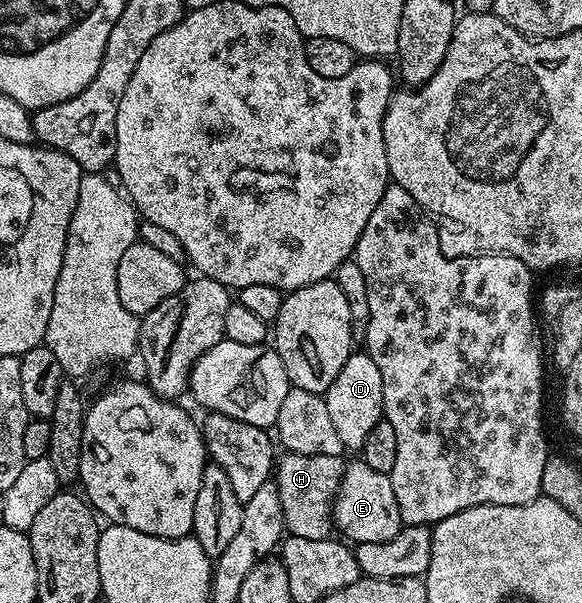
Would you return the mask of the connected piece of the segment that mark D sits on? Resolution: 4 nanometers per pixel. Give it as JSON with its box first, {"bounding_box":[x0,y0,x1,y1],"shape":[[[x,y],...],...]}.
{"bounding_box":[323,349,383,448],"shape":[[[357,349],[347,357],[343,369],[339,369],[339,377],[335,377],[323,398],[327,405],[327,414],[331,416],[331,425],[335,425],[335,433],[339,433],[342,448],[364,448],[371,429],[375,429],[377,422],[383,418],[383,373],[379,371],[379,365],[375,365],[368,351]]]}

